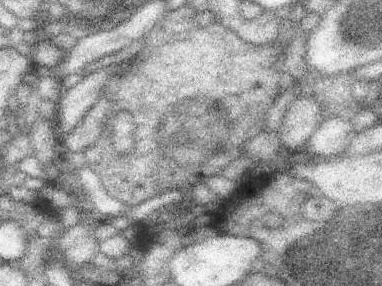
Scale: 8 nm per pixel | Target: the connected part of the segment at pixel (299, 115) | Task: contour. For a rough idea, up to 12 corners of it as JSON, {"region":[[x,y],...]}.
{"region":[[316,100],[289,104],[278,132],[284,150],[306,146],[322,124]]}

